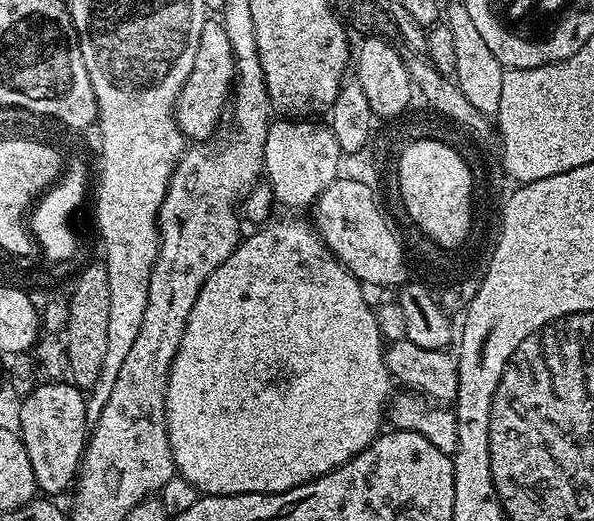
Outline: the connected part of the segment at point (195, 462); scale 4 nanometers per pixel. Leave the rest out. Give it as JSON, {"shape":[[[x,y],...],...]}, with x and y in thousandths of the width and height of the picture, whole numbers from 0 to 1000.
{"shape":[[[476,420],[471,428],[449,424],[359,516],[352,539],[338,547],[332,578],[318,601],[311,639],[305,647],[301,676],[288,701],[281,726],[281,837],[288,875],[300,912],[311,916],[342,950],[471,950],[500,931],[513,931],[581,885],[601,877],[641,831],[638,810],[646,810],[648,791],[660,764],[662,729],[645,691],[648,651],[638,637],[638,612],[625,599],[611,568],[613,545],[594,534],[544,466],[529,434],[510,420]]]}

